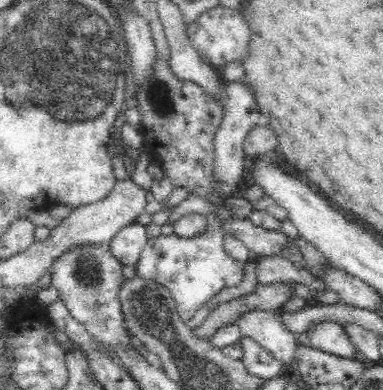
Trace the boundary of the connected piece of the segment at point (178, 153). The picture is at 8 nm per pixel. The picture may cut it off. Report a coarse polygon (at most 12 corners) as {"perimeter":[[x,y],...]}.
{"perimeter":[[157,55],[133,87],[144,152],[172,186],[215,190],[220,100]]}

